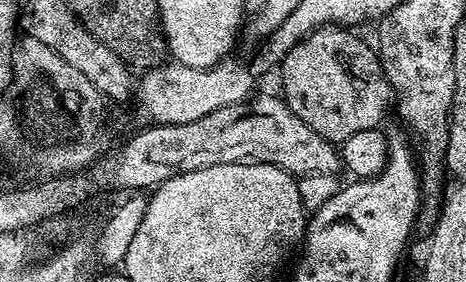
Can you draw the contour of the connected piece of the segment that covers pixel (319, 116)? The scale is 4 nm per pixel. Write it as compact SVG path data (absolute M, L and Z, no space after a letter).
M341 25L318 27L305 39L300 39L289 50L279 64L281 70L281 91L285 103L315 133L328 139L334 145L347 141L347 137L355 137L355 133L363 133L363 129L372 127L380 128L381 118L385 115L385 106L391 103L391 88L385 80L385 74L378 59L378 52L369 47L357 35L352 35L352 30Z

